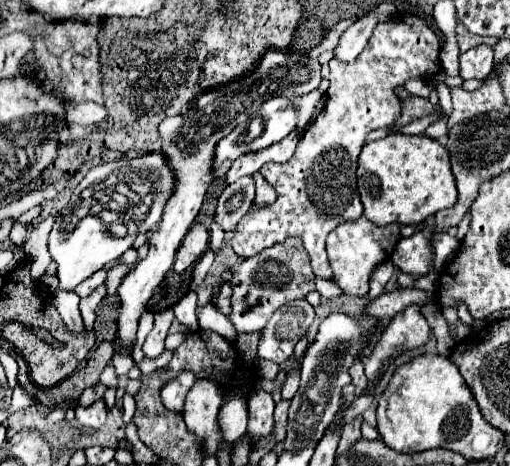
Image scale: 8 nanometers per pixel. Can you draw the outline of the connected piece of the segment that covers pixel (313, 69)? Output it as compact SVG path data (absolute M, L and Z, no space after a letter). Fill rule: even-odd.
M265 51L265 55L259 59L253 71L249 71L247 75L227 85L219 85L199 95L193 101L193 109L189 109L189 113L169 117L159 125L159 137L163 141L161 153L165 155L165 159L169 161L169 167L175 173L175 187L163 207L159 229L149 239L149 255L143 261L139 261L131 269L131 275L127 275L119 285L121 311L119 311L117 325L119 325L121 345L135 343L137 319L141 317L141 313L147 311L147 301L151 299L153 291L161 285L165 273L173 267L175 253L203 205L205 193L215 179L215 171L213 171L215 145L225 135L229 135L239 123L245 123L251 117L251 113L259 109L269 97L281 95L289 87L293 87L293 97L297 97L297 95L317 89L319 83L321 83L319 59L309 59L309 55L299 53L299 51L297 53L295 51ZM287 73L293 73L293 77L289 77Z

